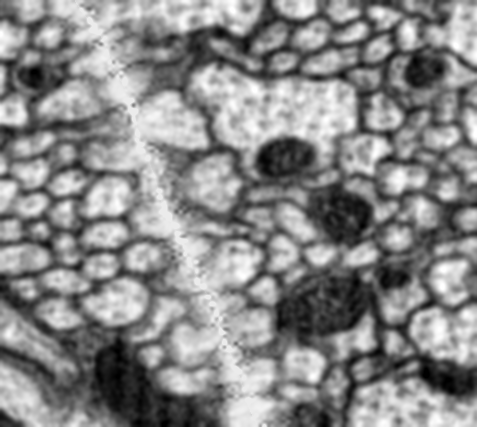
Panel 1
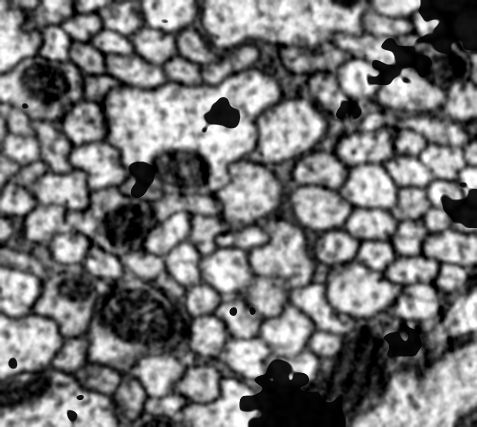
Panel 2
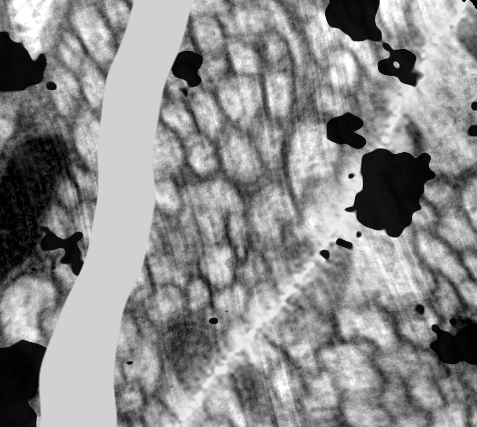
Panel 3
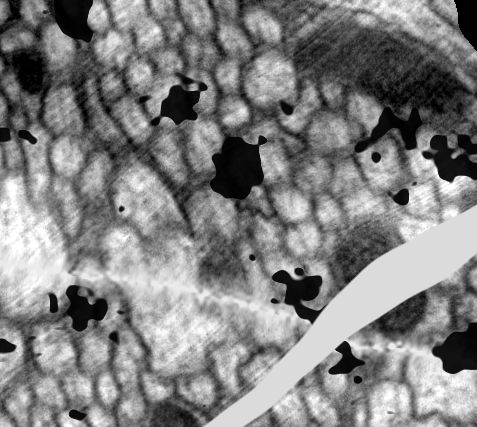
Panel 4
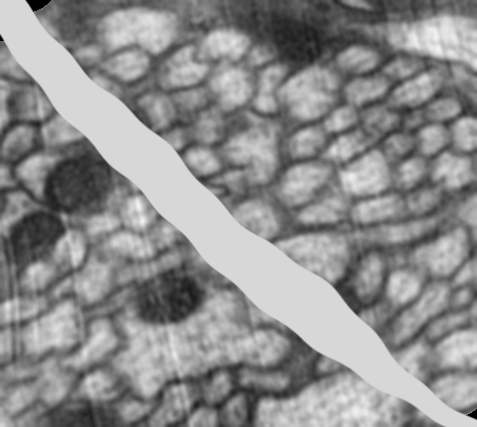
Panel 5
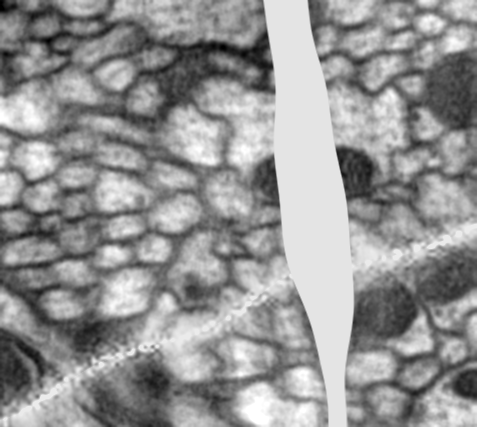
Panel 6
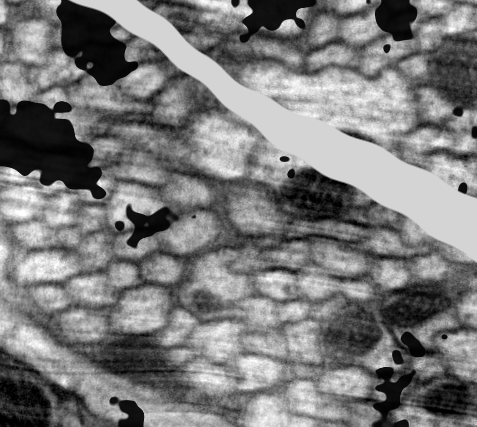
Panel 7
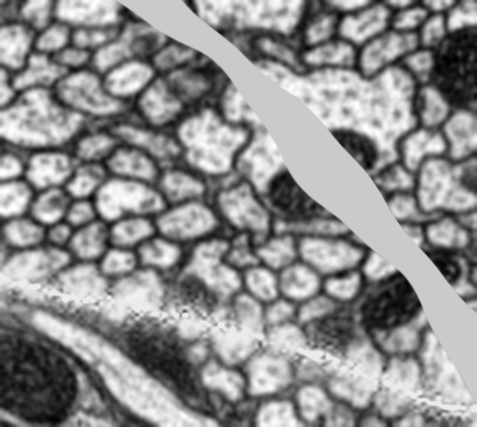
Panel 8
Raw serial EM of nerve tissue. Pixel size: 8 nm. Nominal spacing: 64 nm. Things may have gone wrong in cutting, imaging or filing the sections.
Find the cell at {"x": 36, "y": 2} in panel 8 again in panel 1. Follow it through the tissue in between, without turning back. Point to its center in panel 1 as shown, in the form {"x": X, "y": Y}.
{"x": 25, "y": 5}

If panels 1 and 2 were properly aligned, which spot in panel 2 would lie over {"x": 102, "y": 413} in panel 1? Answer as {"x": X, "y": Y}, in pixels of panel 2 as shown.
{"x": 380, "y": 402}

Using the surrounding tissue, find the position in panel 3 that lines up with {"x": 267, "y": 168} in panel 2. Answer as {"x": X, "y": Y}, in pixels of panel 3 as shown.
{"x": 282, "y": 181}

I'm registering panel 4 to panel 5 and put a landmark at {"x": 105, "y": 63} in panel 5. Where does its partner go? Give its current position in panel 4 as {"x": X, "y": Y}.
{"x": 437, "y": 214}

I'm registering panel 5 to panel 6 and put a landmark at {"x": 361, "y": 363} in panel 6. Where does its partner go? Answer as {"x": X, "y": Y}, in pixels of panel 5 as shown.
{"x": 68, "y": 132}

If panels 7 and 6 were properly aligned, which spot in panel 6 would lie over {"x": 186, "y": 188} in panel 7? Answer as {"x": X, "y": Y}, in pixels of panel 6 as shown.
{"x": 175, "y": 175}

